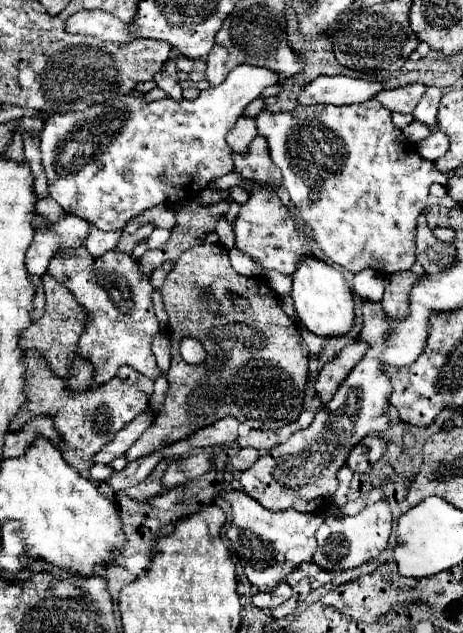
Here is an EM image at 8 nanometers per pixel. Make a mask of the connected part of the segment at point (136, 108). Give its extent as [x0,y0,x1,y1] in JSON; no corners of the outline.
[41,65,279,231]

